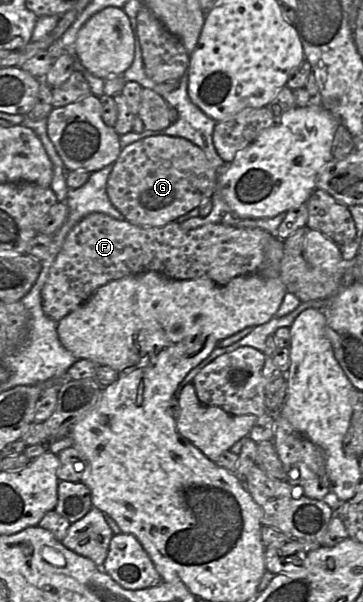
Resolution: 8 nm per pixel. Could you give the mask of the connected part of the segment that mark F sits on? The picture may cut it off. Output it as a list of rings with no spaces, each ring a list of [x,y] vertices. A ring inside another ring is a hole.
[[[90,213],[65,238],[41,292],[42,308],[46,316],[59,322],[99,287],[148,271],[176,280],[207,277],[223,286],[237,276],[261,272],[272,236],[260,228],[225,224],[206,224],[192,230],[182,229],[177,221],[164,226],[138,226],[105,213]]]

